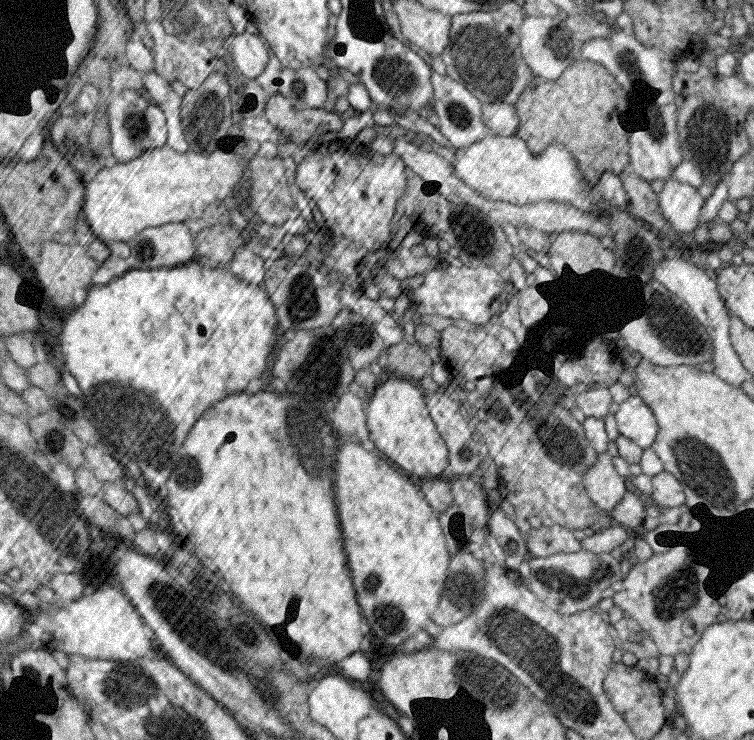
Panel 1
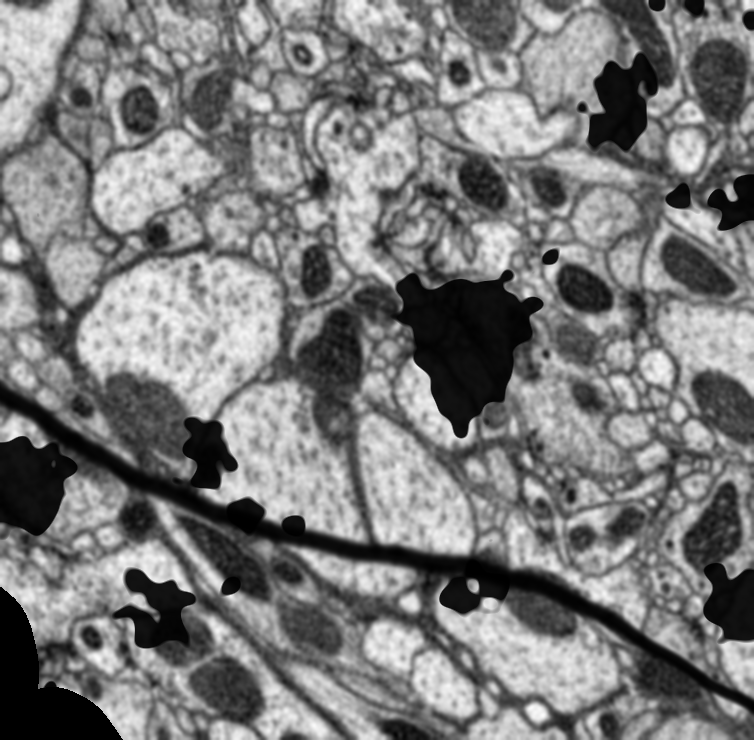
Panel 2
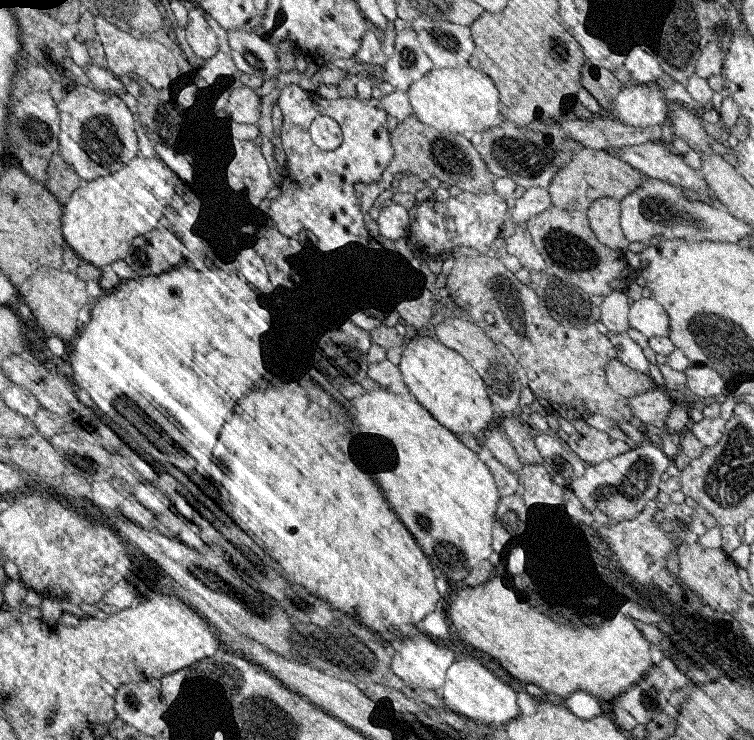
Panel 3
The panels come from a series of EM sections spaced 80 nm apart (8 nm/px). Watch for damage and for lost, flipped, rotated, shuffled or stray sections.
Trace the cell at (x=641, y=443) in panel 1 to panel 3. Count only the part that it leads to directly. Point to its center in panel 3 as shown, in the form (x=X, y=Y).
(x=646, y=316)

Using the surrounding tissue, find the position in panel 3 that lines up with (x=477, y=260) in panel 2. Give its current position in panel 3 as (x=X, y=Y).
(x=462, y=238)

